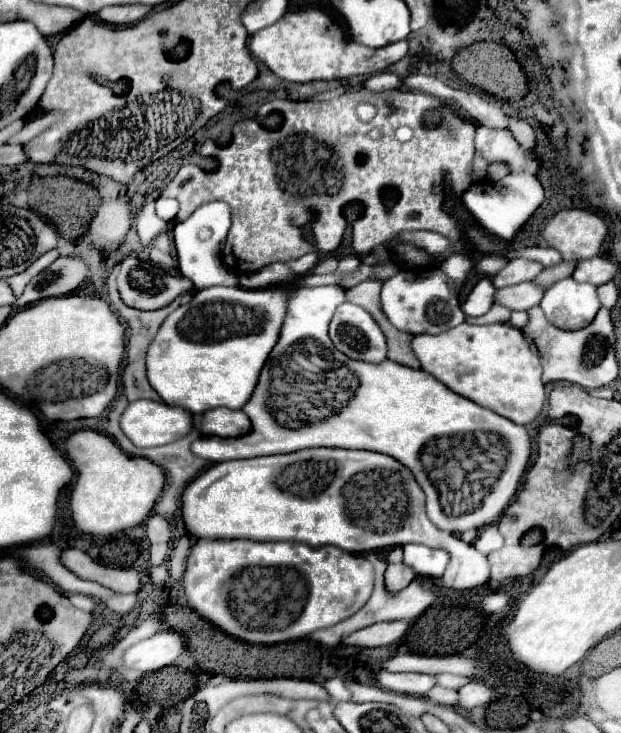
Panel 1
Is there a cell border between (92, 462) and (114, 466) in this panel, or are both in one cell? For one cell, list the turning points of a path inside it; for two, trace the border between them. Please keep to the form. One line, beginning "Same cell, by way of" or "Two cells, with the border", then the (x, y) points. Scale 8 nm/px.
Same cell, by way of (103, 469)

